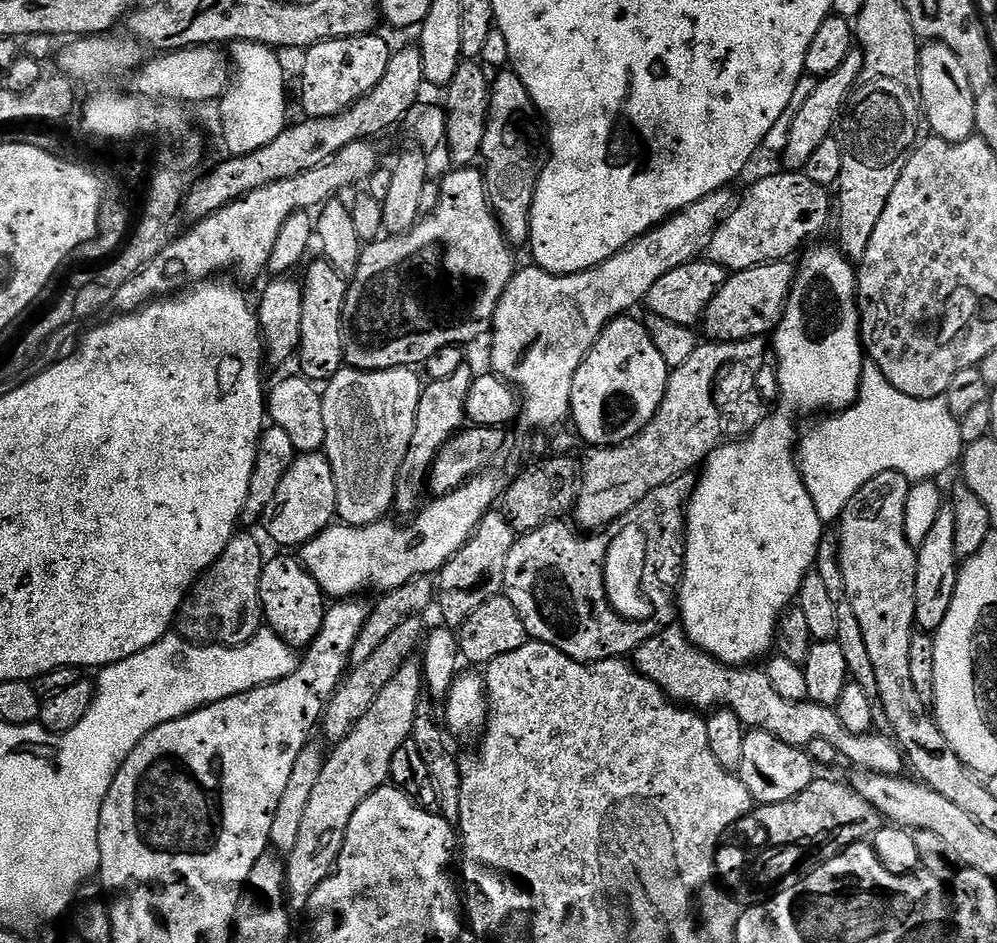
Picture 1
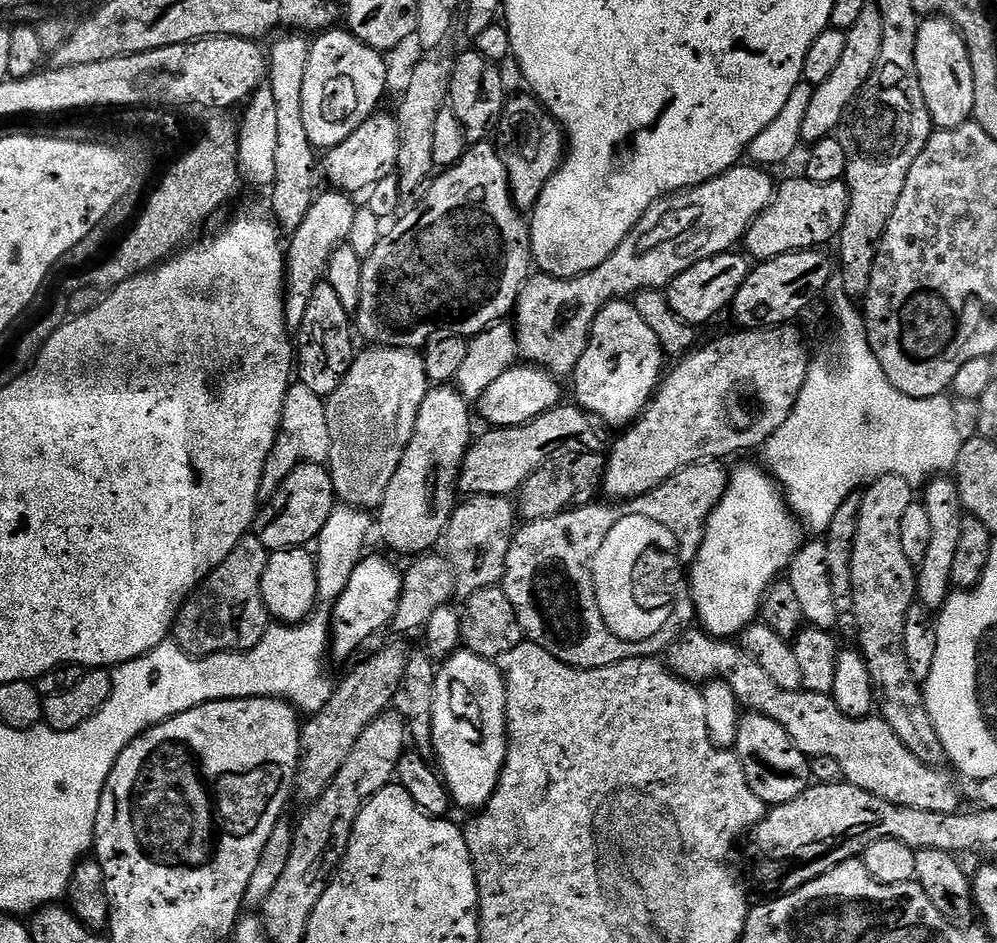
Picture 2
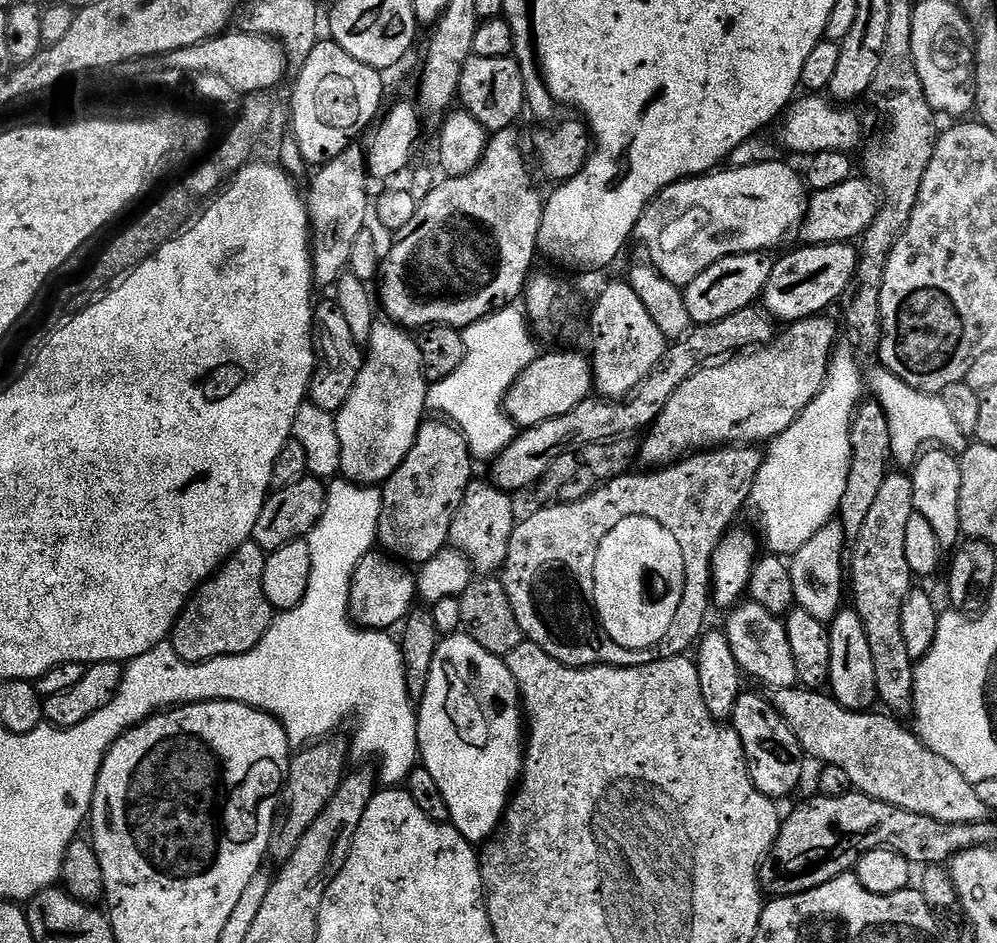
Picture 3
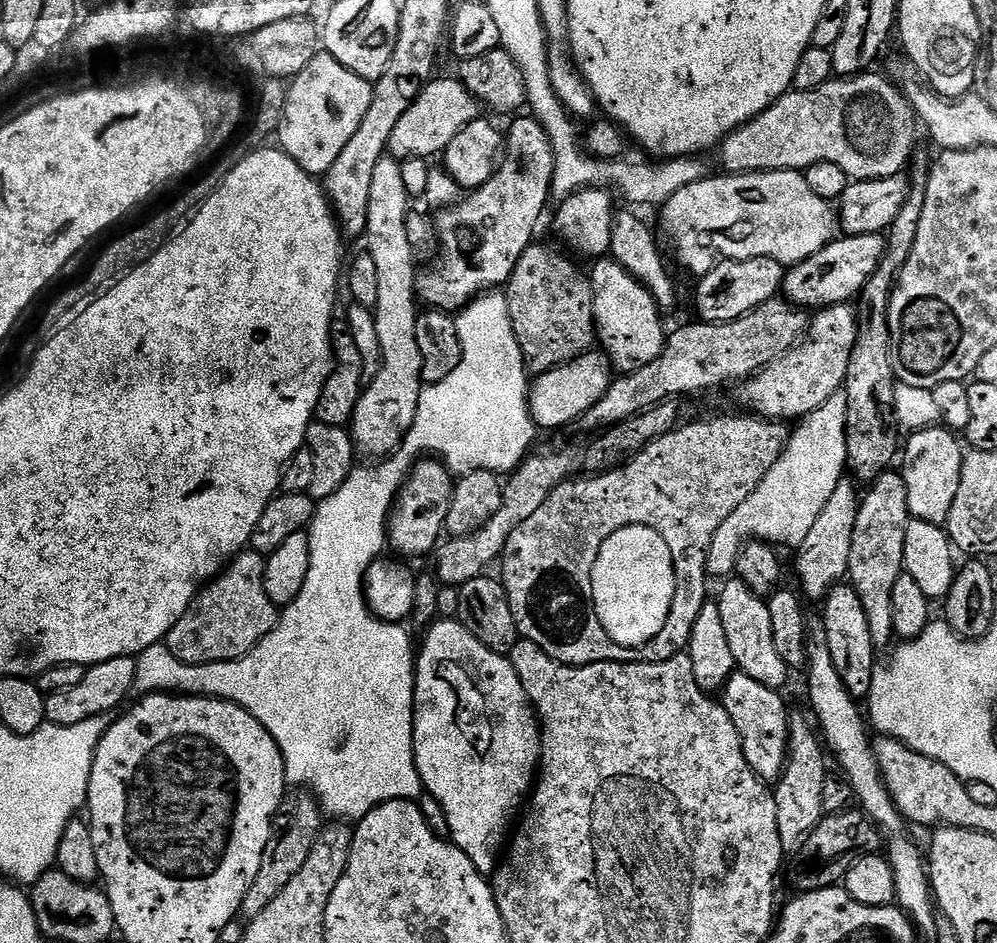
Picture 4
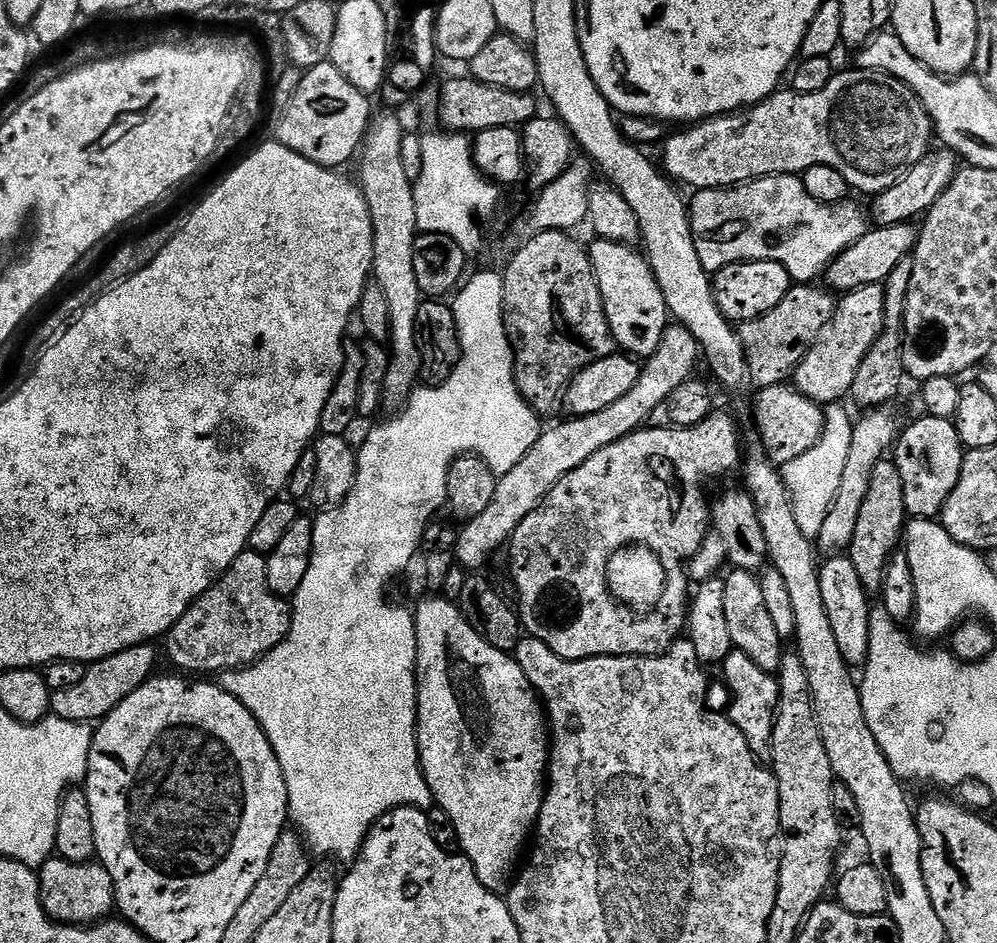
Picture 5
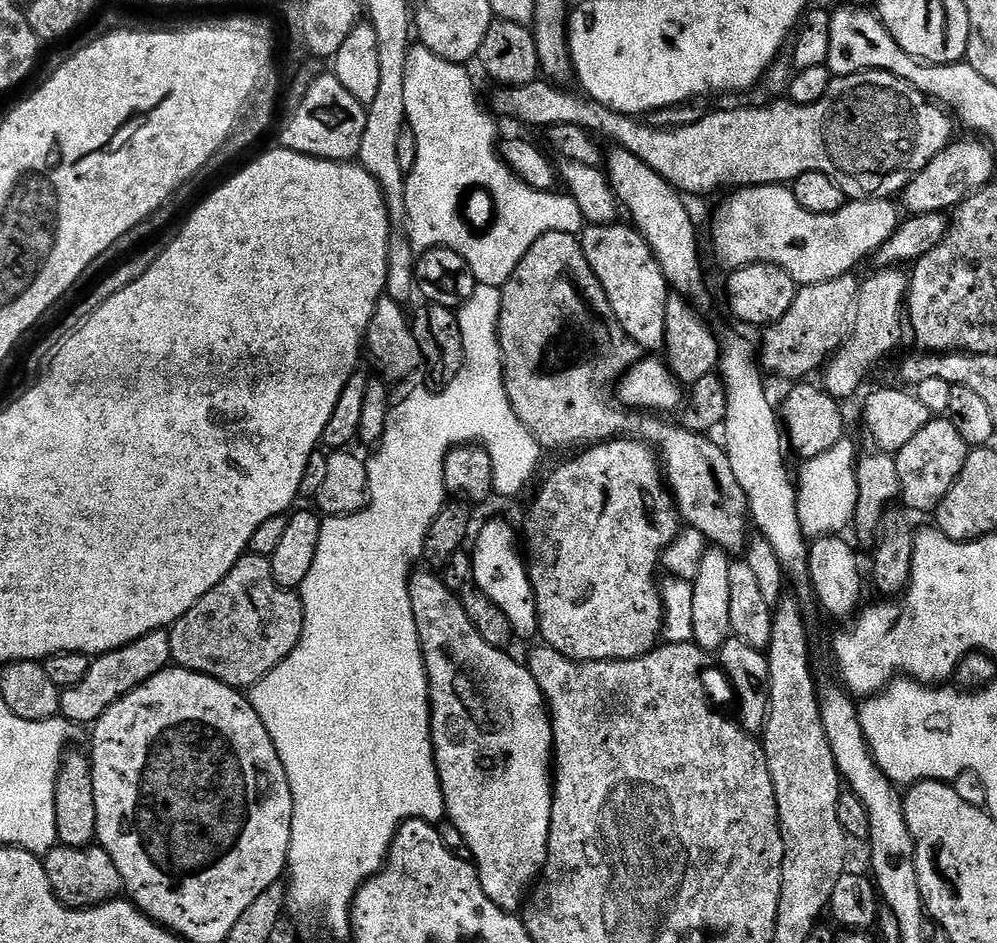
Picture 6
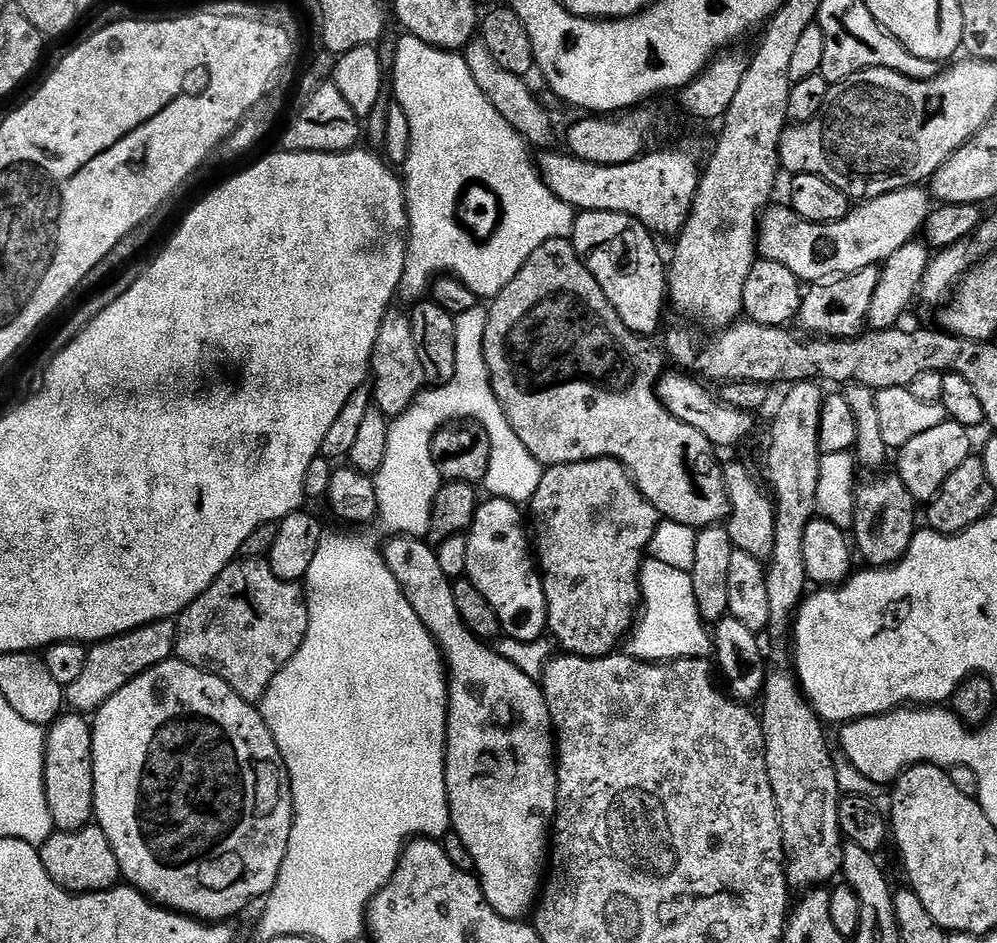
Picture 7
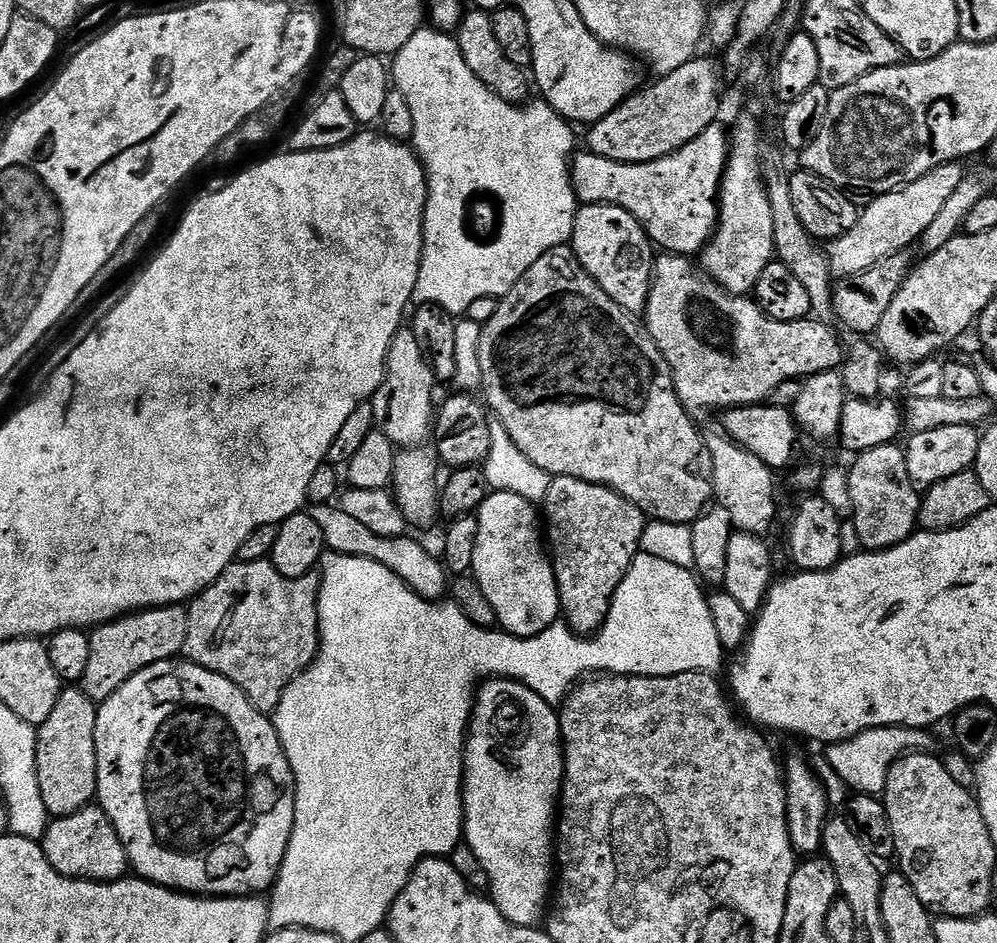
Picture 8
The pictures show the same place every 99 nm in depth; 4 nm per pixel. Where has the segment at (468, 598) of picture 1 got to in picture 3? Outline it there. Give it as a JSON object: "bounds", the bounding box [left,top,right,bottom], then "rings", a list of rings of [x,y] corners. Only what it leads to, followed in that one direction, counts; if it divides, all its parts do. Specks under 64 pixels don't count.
{"bounds":[448,482,518,574],"rings":[[[491,482],[478,483],[468,489],[462,504],[454,514],[448,539],[451,547],[456,548],[472,563],[473,569],[480,574],[496,574],[506,562],[510,550],[512,531],[518,523],[516,508],[512,505],[513,497],[497,488]]]}

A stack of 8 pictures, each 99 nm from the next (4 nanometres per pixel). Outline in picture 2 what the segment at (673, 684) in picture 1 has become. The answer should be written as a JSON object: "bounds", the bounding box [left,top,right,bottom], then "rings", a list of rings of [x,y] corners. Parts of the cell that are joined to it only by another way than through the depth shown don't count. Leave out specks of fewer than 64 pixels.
{"bounds":[666,626,961,814],"rings":[[[693,626],[668,647],[666,663],[672,671],[672,675],[681,676],[683,680],[688,680],[697,686],[703,686],[709,680],[725,680],[734,690],[740,705],[748,712],[757,712],[778,722],[778,726],[782,726],[782,730],[786,730],[786,734],[790,734],[790,738],[796,743],[798,750],[802,750],[804,756],[811,758],[818,754],[830,754],[830,758],[836,759],[838,766],[842,766],[842,774],[847,783],[858,786],[886,802],[894,802],[898,806],[910,806],[914,810],[934,810],[934,814],[961,811],[960,792],[956,789],[955,782],[952,781],[953,773],[944,772],[943,767],[931,768],[918,762],[918,758],[914,758],[914,754],[910,754],[910,750],[906,750],[906,746],[902,746],[902,738],[898,738],[898,734],[894,734],[894,730],[890,730],[890,726],[885,720],[850,718],[846,714],[842,714],[842,710],[838,710],[838,706],[829,694],[782,690],[782,686],[778,686],[778,682],[773,682],[770,674],[766,674],[766,670],[762,670],[762,666],[758,666],[754,657],[746,654],[746,650],[741,648],[739,643],[728,638],[710,636],[699,627]]]}

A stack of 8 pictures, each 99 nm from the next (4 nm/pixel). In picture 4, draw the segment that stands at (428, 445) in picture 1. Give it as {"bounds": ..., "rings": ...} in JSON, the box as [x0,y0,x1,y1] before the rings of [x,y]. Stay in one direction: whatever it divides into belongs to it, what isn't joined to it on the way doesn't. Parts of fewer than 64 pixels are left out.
{"bounds":[386,458,454,556],"rings":[[[436,458],[418,460],[389,513],[386,537],[389,547],[410,556],[426,554],[429,551],[430,554],[441,541],[447,527],[454,488],[453,473],[449,472],[443,461]]]}

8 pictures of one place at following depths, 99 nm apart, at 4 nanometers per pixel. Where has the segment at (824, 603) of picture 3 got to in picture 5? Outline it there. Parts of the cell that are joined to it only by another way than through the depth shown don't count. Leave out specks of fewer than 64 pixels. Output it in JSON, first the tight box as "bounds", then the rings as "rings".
{"bounds":[814,410,902,554],"rings":[[[868,410],[863,415],[861,420],[855,421],[852,430],[850,454],[846,454],[846,466],[842,469],[842,483],[838,486],[838,494],[830,506],[822,530],[814,538],[819,551],[824,551],[824,554],[840,554],[851,549],[854,526],[858,526],[858,514],[862,511],[862,502],[866,502],[866,490],[870,490],[870,474],[878,461],[885,459],[893,451],[902,431],[902,424],[888,410]]]}

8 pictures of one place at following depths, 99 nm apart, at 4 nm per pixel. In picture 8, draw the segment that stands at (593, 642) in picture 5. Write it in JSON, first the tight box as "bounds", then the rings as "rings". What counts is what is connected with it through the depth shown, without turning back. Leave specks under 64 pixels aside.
{"bounds":[542,476,646,638],"rings":[[[553,476],[546,498],[542,501],[542,516],[546,521],[546,540],[550,545],[552,569],[556,571],[563,623],[573,632],[587,638],[599,632],[604,625],[614,594],[640,552],[646,513],[612,488],[569,476]]]}

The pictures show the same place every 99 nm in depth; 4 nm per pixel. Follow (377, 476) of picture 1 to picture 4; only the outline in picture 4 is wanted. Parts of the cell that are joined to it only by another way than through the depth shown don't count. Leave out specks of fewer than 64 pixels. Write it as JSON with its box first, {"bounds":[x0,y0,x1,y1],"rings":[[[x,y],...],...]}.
{"bounds":[350,154,424,458],"rings":[[[385,154],[374,170],[374,179],[370,186],[370,214],[368,215],[368,230],[366,241],[370,247],[370,255],[378,266],[378,302],[374,309],[378,330],[378,339],[382,348],[382,366],[378,376],[374,378],[360,393],[360,401],[352,415],[350,431],[352,442],[357,453],[368,458],[387,458],[399,448],[405,434],[414,422],[414,414],[418,410],[420,389],[424,384],[422,378],[422,354],[418,350],[418,334],[416,333],[416,318],[418,315],[418,297],[416,295],[416,256],[412,253],[412,240],[408,237],[408,203],[410,197],[402,182],[403,163],[391,154]]]}

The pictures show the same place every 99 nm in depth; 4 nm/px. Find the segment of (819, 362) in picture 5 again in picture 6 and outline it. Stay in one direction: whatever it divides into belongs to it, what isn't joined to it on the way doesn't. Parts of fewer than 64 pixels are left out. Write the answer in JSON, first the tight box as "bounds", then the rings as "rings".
{"bounds":[823,267,909,402],"rings":[[[899,267],[882,268],[873,273],[873,276],[863,277],[856,299],[854,319],[850,324],[850,335],[840,349],[832,353],[823,369],[823,387],[841,402],[847,401],[847,396],[852,396],[859,390],[860,383],[868,376],[868,371],[883,356],[890,355],[900,340],[900,316],[902,320],[906,312],[909,273]]]}

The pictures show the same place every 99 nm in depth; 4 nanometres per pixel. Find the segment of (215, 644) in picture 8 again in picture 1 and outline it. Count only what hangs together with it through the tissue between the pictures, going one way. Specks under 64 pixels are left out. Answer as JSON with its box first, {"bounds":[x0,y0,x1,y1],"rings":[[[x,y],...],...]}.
{"bounds":[174,531,266,648],"rings":[[[237,531],[218,559],[202,575],[196,577],[196,582],[188,591],[188,597],[182,602],[174,621],[175,631],[184,639],[191,640],[194,644],[222,644],[225,648],[237,648],[239,644],[250,642],[250,638],[254,638],[260,631],[264,615],[260,605],[260,587],[266,553],[248,532],[251,531]]]}

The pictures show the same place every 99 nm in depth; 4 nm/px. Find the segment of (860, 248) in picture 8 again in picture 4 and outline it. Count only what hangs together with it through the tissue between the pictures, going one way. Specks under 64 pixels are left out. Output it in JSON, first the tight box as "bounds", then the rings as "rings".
{"bounds":[659,171,838,278],"rings":[[[803,171],[799,172],[741,172],[739,174],[716,174],[709,175],[706,180],[699,180],[690,186],[686,186],[686,190],[678,190],[678,194],[674,194],[674,198],[670,198],[659,209],[660,224],[664,227],[664,232],[670,239],[676,243],[676,256],[680,259],[680,264],[688,272],[693,272],[696,278],[706,275],[706,273],[721,260],[749,260],[750,258],[774,258],[779,264],[791,266],[801,264],[806,258],[810,258],[814,254],[818,254],[820,250],[825,248],[838,236],[838,216],[834,211],[833,205],[827,200],[818,198],[818,194],[814,194],[814,190],[810,190],[810,185],[806,183]]]}

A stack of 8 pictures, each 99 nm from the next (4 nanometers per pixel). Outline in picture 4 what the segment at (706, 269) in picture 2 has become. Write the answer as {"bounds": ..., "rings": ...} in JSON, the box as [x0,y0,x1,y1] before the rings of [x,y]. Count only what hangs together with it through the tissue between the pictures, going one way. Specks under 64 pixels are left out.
{"bounds":[696,258,785,324],"rings":[[[750,258],[749,260],[721,260],[706,275],[699,277],[696,288],[696,308],[700,311],[699,319],[709,324],[730,322],[734,318],[742,318],[753,312],[758,306],[777,299],[784,286],[785,265],[779,264],[774,258]]]}

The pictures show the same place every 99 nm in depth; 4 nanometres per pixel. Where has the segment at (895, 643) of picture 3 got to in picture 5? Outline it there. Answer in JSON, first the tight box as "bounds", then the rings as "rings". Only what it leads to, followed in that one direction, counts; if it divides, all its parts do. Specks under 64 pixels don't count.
{"bounds":[850,458,906,594],"rings":[[[885,458],[874,466],[874,470],[870,474],[870,490],[866,490],[866,502],[862,502],[862,511],[858,514],[858,526],[854,526],[854,538],[852,539],[852,546],[850,549],[850,558],[854,562],[854,570],[858,570],[858,578],[862,578],[862,586],[869,594],[879,593],[880,587],[884,584],[884,571],[888,568],[888,561],[892,559],[894,553],[897,551],[898,545],[901,543],[902,537],[906,532],[906,513],[904,511],[904,495],[902,494],[902,474],[898,474],[898,466],[891,459]]]}

